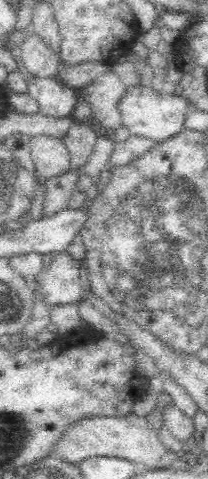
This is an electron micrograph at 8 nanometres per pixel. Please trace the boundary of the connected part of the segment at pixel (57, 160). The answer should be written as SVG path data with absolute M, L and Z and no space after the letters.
M40 134L30 140L30 155L38 173L46 179L71 171L70 154L60 137Z

